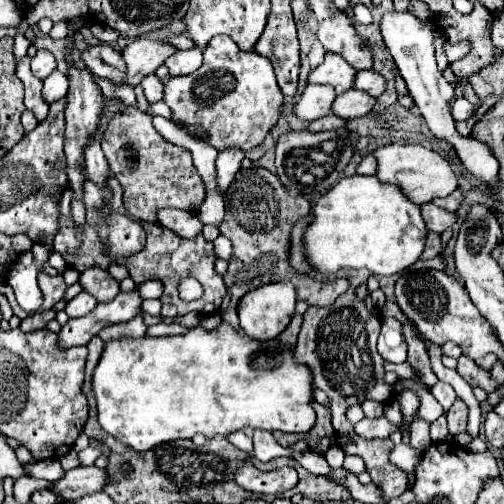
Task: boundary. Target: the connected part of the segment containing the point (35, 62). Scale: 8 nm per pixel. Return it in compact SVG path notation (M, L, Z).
M38 49L36 57L32 59L32 73L40 79L46 79L52 71L56 69L56 59L50 51L46 49Z

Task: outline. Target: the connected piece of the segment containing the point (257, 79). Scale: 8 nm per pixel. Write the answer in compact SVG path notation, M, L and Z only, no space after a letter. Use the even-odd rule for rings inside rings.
M218 35L208 43L204 63L198 71L186 77L170 77L164 83L164 101L176 119L202 125L208 131L204 141L218 151L226 147L248 151L260 145L266 133L278 123L284 95L276 83L270 59L256 51L242 51L228 35Z

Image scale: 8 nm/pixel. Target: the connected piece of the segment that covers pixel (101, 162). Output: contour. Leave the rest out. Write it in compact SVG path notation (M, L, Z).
M90 139L86 143L86 169L90 175L90 181L98 183L98 185L106 185L106 179L110 175L108 169L108 161L100 149L100 141L98 139Z

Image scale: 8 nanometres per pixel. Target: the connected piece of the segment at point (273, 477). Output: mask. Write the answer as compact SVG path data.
M246 463L244 469L240 469L240 475L236 475L242 489L256 493L256 495L278 495L288 489L292 489L298 483L298 475L294 469L274 469L274 471L258 471Z

